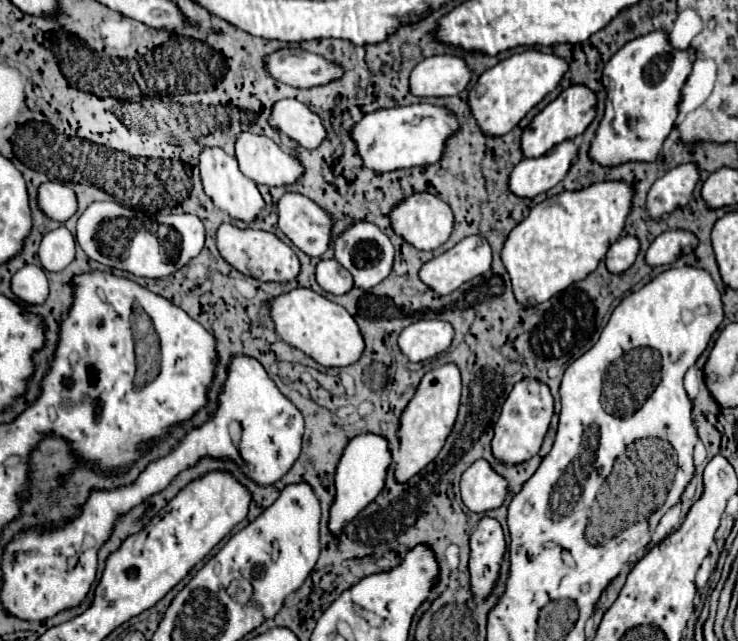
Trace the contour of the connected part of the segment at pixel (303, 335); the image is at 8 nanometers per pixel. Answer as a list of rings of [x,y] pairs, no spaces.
[[[295,288],[287,294],[275,296],[267,300],[271,308],[271,320],[275,324],[277,336],[311,356],[317,364],[327,368],[349,366],[363,354],[363,336],[353,320],[353,316],[339,304],[327,300],[325,296],[309,290],[309,288]]]

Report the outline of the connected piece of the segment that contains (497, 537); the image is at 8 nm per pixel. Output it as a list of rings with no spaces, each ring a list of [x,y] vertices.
[[[483,518],[471,530],[469,538],[469,572],[477,598],[487,596],[499,576],[499,564],[505,554],[505,538],[501,524],[493,518]]]

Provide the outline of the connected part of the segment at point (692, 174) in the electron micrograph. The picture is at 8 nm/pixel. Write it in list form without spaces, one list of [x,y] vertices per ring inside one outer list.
[[[691,164],[669,170],[663,178],[655,180],[647,194],[647,214],[651,220],[659,220],[665,214],[671,214],[673,208],[683,208],[699,180],[699,172]]]

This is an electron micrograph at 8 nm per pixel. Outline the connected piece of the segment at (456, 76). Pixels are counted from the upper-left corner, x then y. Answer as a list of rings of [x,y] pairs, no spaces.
[[[453,54],[431,56],[419,62],[409,74],[409,90],[417,98],[457,96],[467,88],[471,70],[465,60]]]

